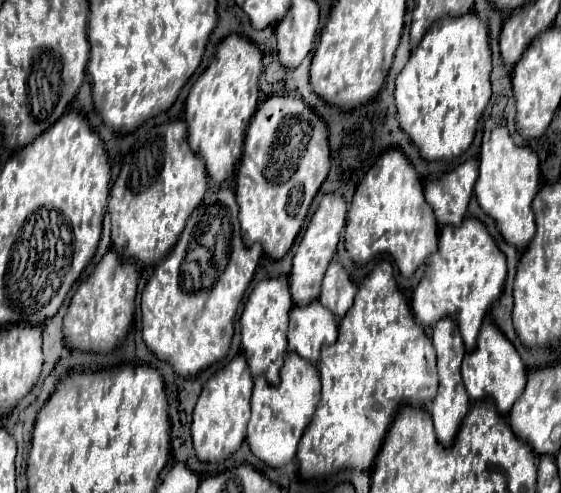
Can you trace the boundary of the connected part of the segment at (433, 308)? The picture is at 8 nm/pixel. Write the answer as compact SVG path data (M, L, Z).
M466 217L460 227L446 225L440 229L438 251L430 257L426 275L422 277L422 281L418 283L418 287L414 289L414 295L412 295L414 317L418 319L418 323L422 323L422 327L434 327L440 319L452 317L460 327L460 333L462 333L466 347L470 351L474 351L484 317L488 317L488 313L494 309L494 303L500 299L502 289L504 289L504 281L506 281L506 257L504 257L504 253L496 247L496 243L490 237L490 233L486 231L484 223L480 223L478 219L472 219L472 217Z

